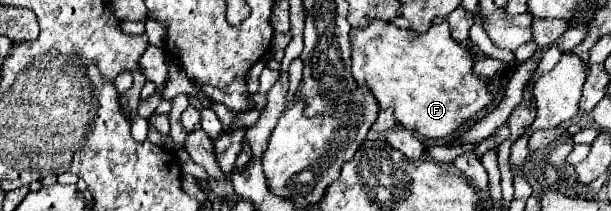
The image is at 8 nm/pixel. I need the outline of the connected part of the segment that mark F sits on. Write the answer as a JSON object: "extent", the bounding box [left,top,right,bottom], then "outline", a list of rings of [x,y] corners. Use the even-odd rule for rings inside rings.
{"extent":[352,21,494,139],"outline":[[[376,21],[366,29],[352,29],[352,75],[356,83],[366,83],[378,99],[380,109],[394,109],[398,123],[426,139],[444,139],[458,127],[468,123],[476,113],[494,103],[494,93],[488,89],[488,79],[474,73],[476,57],[468,47],[450,39],[448,23],[430,27],[424,35],[412,37],[410,31],[398,29],[384,21]]]}

